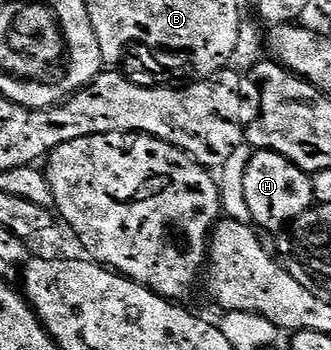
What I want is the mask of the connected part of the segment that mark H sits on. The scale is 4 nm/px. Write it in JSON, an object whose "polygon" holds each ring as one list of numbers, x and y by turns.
{"polygon":[[256,150,245,169,245,205,249,205,251,223,260,232,279,231,313,207,311,175,293,165,276,151]]}

